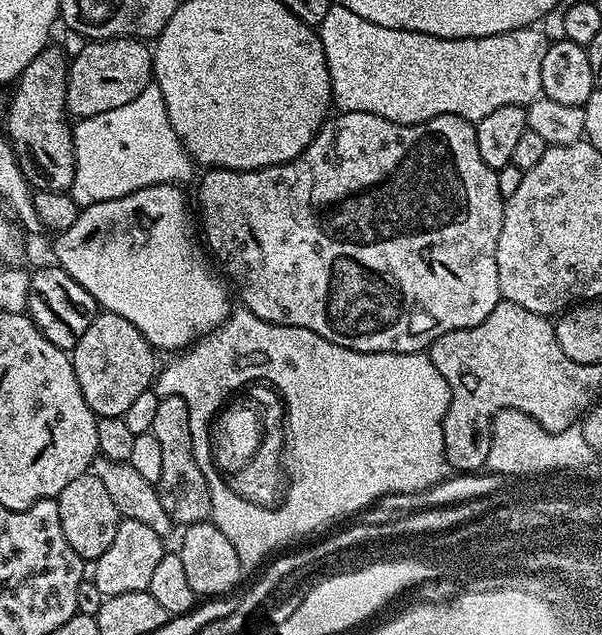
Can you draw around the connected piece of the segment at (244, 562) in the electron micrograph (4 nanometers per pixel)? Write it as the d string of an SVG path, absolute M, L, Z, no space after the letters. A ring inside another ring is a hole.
M230 311L208 336L201 337L188 350L182 351L173 358L178 360L171 361L166 368L164 365L155 377L155 391L158 397L178 396L187 402L195 462L199 462L199 470L203 470L203 478L207 478L207 490L211 490L211 522L223 530L227 542L235 546L242 569L260 569L267 558L288 549L288 544L312 532L321 532L344 516L356 517L381 496L423 490L446 479L443 418L449 409L449 383L443 374L439 374L428 355L419 352L356 352L332 344L311 330L272 324L254 312L240 311ZM255 388L265 388L265 392L279 402L281 412L279 448L273 466L275 492L269 502L257 502L249 496L233 496L219 482L219 478L239 478L239 474L245 474L245 468L255 468L255 460L263 450L263 432L269 420L267 402L259 402L253 396ZM227 394L243 398L251 410L255 406L259 408L255 414L259 426L257 444L247 458L241 458L241 450L239 458L209 458L217 452L209 446L211 436L205 432L207 420Z

